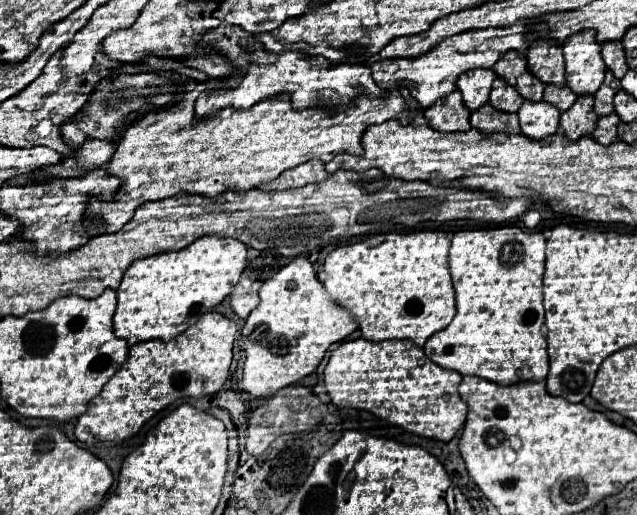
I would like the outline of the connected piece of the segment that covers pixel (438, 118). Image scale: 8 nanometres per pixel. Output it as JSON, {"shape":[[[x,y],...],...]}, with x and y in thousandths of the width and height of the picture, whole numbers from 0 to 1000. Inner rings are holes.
{"shape":[[[719,175],[681,198],[666,214],[672,241],[691,256],[716,256],[738,249],[738,214],[725,198],[725,183]]]}

